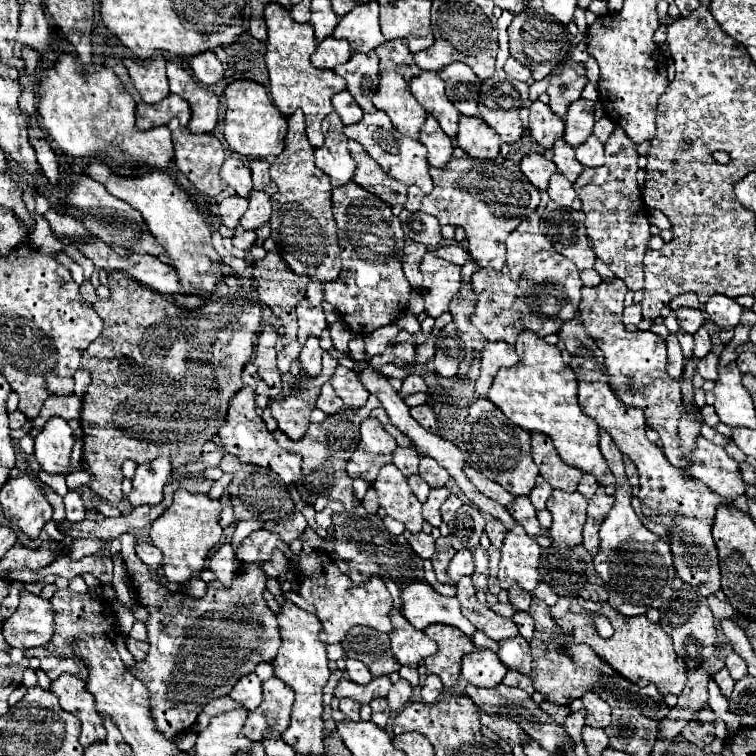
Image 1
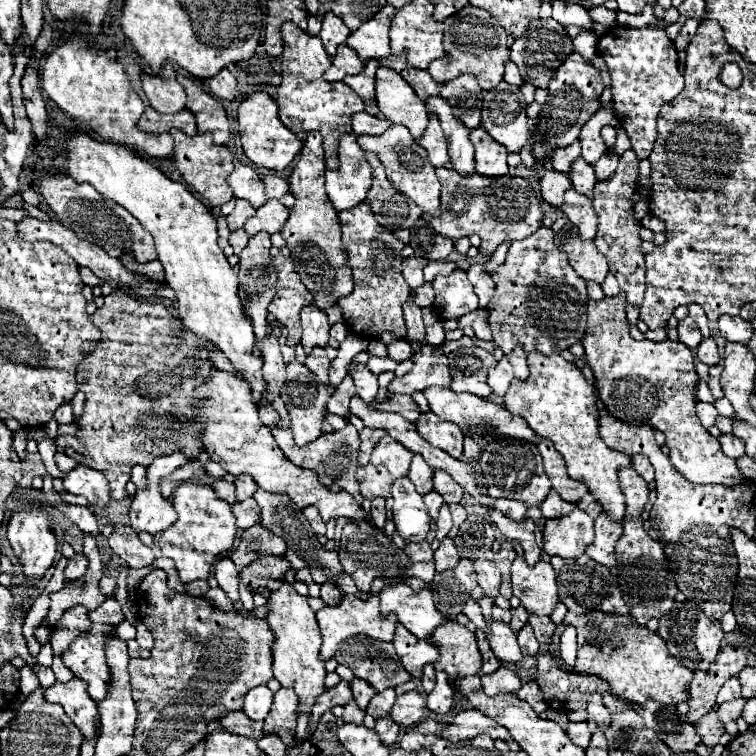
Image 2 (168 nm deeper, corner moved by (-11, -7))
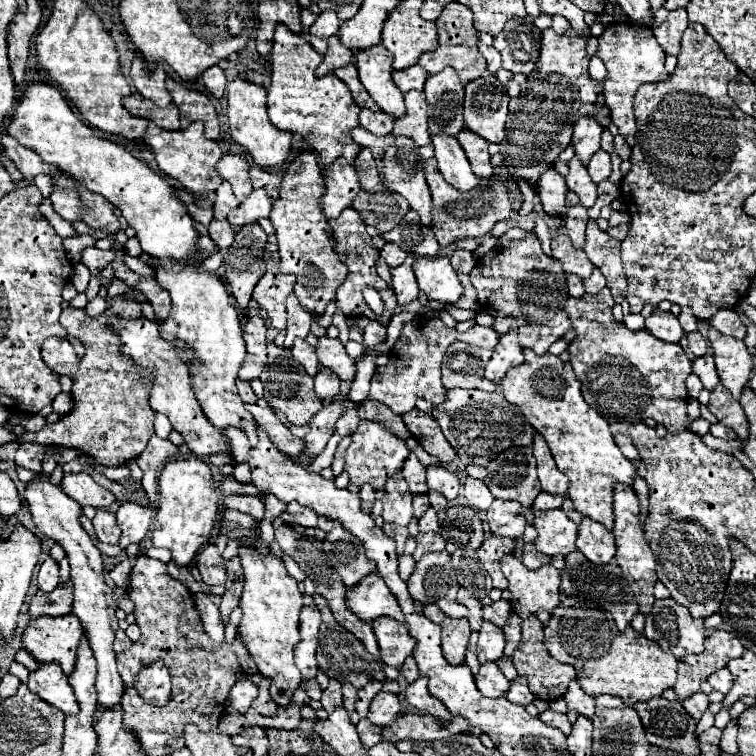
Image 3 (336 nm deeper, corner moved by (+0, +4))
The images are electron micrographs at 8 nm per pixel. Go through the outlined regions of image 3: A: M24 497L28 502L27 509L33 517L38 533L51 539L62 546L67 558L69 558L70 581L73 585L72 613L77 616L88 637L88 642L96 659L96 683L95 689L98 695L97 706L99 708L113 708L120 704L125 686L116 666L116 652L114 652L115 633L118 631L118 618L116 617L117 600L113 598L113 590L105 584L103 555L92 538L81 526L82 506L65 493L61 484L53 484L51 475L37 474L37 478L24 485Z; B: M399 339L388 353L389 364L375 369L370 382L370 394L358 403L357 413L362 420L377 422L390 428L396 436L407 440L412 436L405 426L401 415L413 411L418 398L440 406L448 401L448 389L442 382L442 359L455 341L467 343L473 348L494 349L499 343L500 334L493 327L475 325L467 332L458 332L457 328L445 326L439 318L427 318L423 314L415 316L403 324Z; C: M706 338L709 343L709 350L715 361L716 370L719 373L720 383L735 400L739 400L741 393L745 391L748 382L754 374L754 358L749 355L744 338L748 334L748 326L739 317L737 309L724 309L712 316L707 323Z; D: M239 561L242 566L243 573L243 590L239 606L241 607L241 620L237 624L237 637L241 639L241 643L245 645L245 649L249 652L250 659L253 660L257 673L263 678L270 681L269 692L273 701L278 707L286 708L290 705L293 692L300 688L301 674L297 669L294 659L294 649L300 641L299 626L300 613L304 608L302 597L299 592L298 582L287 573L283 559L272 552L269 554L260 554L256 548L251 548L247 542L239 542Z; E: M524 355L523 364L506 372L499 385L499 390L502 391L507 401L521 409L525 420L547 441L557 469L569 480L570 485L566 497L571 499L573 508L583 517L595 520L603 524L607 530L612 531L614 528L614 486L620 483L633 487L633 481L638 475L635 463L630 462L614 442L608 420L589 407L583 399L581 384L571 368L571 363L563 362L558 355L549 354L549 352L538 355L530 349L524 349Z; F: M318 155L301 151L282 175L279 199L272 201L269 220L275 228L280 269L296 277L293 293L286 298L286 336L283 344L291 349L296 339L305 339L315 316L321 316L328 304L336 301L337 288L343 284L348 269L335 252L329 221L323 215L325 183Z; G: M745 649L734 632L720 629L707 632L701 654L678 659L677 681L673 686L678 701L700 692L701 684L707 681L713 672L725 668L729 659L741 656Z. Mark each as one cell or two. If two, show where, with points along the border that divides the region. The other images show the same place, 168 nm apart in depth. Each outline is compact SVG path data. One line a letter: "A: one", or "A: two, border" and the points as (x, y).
A: one
B: two, border (368, 397), (383, 403), (400, 415)
C: two, border (707, 326), (712, 325), (722, 333), (733, 335), (743, 340)
D: one
E: one
F: two, border (293, 292), (300, 305), (313, 317)
G: one

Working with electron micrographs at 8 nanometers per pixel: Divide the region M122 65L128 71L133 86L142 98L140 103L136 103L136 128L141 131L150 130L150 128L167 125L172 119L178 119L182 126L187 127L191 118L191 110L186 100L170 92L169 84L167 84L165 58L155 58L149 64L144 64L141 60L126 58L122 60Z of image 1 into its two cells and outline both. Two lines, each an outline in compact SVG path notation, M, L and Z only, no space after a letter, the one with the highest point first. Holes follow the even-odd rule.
M126 58L122 60L122 65L128 71L131 82L138 90L143 102L158 104L172 94L167 84L165 58L155 58L149 64Z
M170 94L158 104L136 103L136 128L141 131L167 125L172 119L178 119L182 126L187 127L190 118L189 104L177 94Z

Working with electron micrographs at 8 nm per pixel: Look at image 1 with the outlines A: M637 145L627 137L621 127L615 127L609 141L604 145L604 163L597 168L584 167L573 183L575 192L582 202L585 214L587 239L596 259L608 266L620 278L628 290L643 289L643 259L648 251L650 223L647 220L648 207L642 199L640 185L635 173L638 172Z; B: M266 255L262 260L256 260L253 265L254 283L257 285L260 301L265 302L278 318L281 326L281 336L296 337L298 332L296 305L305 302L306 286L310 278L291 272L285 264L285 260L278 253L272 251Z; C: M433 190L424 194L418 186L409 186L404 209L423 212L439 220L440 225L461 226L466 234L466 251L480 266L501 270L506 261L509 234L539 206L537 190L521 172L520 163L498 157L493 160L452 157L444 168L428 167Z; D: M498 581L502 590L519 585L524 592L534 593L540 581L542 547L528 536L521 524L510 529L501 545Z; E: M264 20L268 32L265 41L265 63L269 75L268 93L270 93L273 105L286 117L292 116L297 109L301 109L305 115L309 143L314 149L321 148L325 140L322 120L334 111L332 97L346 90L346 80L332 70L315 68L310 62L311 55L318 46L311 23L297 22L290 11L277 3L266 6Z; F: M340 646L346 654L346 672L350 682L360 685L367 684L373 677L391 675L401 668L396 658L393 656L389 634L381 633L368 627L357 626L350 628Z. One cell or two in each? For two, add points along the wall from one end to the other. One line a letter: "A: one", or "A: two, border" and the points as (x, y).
A: one
B: one
C: one
D: one
E: one
F: two, border (346, 659), (352, 658), (360, 661), (374, 676)

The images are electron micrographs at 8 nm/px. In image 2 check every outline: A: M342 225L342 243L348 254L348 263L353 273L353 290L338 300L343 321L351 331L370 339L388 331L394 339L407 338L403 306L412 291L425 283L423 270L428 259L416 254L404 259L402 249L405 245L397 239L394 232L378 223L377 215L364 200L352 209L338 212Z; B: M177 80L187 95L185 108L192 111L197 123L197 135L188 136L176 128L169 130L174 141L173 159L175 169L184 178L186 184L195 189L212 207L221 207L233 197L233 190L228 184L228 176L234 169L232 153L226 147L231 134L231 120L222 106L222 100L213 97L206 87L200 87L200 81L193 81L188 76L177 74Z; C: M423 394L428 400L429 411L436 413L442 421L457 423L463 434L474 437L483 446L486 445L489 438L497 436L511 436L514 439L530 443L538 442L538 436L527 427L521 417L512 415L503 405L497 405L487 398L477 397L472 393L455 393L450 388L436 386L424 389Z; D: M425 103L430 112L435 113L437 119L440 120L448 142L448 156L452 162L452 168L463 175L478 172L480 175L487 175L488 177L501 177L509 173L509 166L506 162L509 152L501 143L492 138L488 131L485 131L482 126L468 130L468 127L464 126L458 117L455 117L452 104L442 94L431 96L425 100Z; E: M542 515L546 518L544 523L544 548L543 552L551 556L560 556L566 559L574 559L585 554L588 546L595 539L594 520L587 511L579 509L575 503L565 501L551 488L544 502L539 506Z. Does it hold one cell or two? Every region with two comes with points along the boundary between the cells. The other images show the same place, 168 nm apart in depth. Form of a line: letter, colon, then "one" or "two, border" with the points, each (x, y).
A: two, border (404, 259), (401, 262), (401, 274), (412, 290)
B: two, border (197, 134), (203, 132), (210, 133), (212, 139), (217, 144), (224, 145)
C: one
D: two, border (470, 130), (469, 139), (474, 148), (475, 171)
E: two, border (576, 506), (566, 514), (546, 519)

